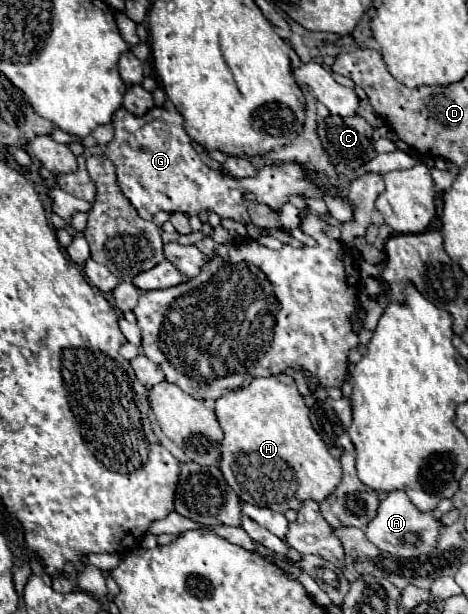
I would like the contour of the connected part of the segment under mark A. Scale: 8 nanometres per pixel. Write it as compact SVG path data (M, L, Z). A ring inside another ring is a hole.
M390 492L380 500L376 516L366 526L366 536L372 544L376 544L380 550L388 554L416 558L416 556L426 556L436 548L440 528L442 524L430 512L426 514L418 512L418 508L414 508L414 504L404 492Z

